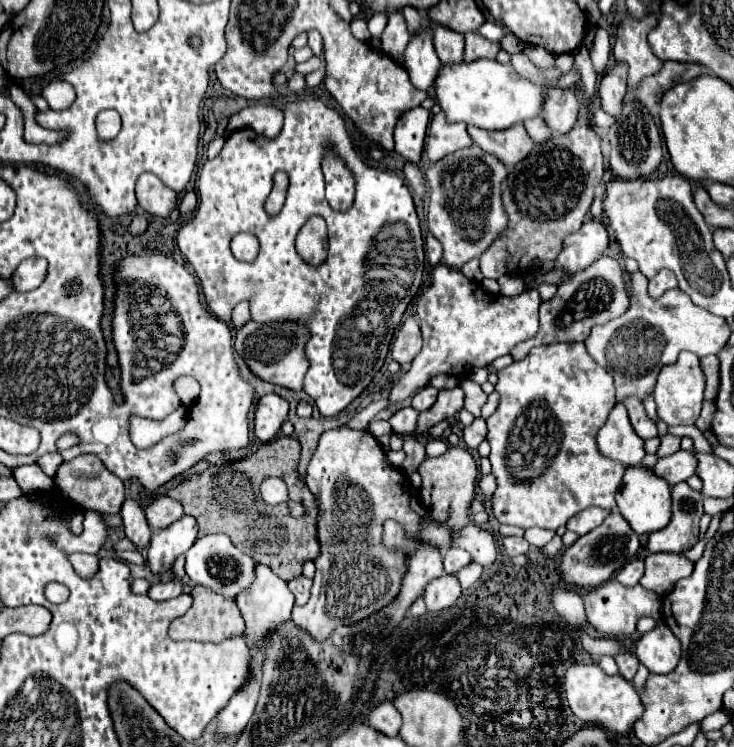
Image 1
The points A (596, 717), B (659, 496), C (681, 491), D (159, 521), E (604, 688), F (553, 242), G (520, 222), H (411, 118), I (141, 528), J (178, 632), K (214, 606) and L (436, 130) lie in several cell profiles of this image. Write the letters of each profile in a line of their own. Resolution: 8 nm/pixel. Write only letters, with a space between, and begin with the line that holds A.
A E
B
C
D
F G
H
I
J K
L

